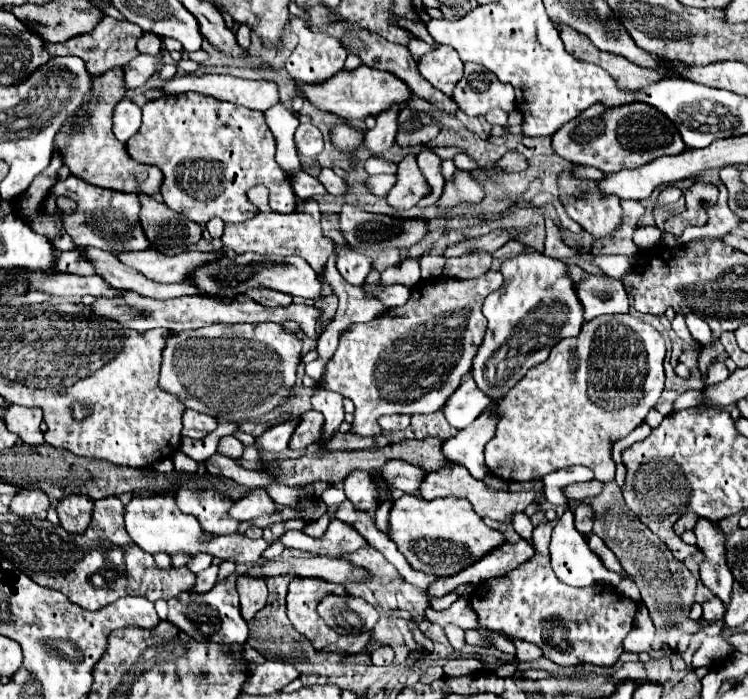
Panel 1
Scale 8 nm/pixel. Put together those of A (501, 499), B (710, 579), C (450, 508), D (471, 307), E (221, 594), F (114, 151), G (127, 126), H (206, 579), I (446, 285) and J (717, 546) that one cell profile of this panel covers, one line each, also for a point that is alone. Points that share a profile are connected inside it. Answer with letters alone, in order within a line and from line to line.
A
B J
C
D I
E
F
G
H

